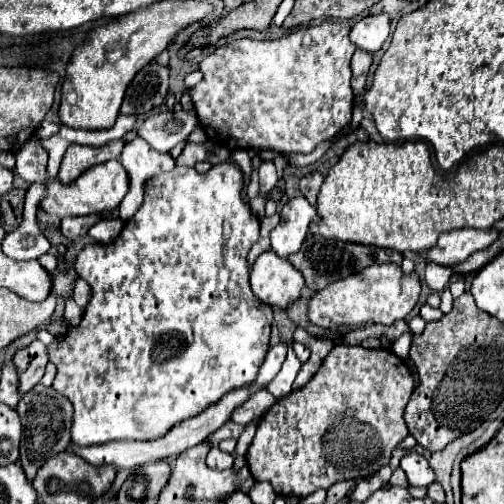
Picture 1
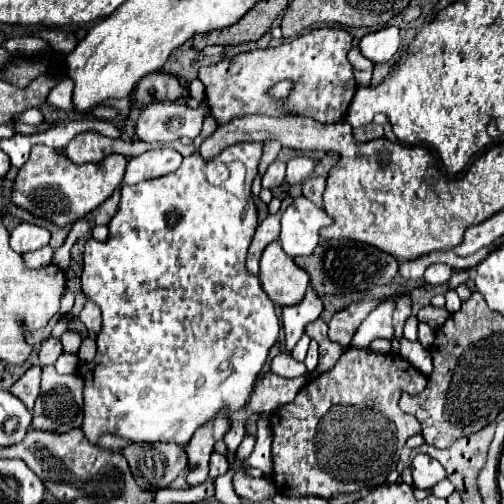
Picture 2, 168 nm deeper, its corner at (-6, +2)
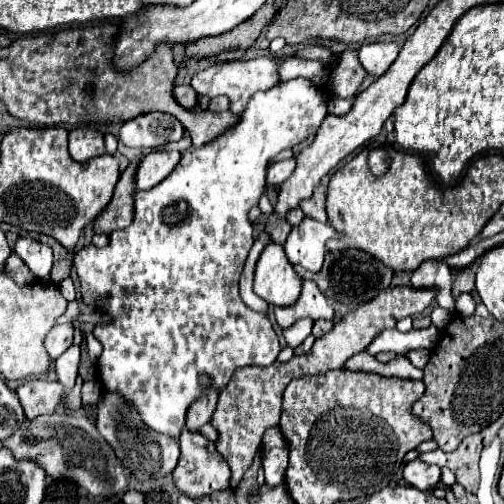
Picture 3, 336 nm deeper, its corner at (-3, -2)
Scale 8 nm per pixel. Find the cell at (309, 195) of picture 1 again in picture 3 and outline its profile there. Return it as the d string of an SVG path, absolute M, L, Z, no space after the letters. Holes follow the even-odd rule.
M318 185L316 191L314 191L314 195L308 201L300 203L300 209L308 217L312 217L312 219L316 219L320 223L326 223L326 187Z

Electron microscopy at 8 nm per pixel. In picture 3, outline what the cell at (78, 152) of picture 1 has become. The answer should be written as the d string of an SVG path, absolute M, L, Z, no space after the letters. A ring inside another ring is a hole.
M90 127L72 129L70 135L70 157L78 163L88 161L90 157L98 157L104 151L104 133Z

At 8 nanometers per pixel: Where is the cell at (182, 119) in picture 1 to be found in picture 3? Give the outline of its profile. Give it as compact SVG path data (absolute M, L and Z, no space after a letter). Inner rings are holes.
M162 111L144 113L120 127L118 139L132 149L152 149L170 141L180 141L184 135L182 123Z

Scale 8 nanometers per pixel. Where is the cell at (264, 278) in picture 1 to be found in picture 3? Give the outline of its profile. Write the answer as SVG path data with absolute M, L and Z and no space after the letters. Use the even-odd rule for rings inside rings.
M268 243L256 263L254 293L270 305L292 305L300 295L302 279L284 255L284 247Z

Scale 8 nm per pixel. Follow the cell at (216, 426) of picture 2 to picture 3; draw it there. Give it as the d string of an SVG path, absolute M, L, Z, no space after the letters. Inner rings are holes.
M212 389L212 393L204 393L204 397L200 397L200 401L194 401L190 407L188 407L188 419L186 419L186 427L190 431L198 431L198 427L210 423L212 419L212 413L214 413L214 407L216 407L216 399L218 399L218 393L216 389Z

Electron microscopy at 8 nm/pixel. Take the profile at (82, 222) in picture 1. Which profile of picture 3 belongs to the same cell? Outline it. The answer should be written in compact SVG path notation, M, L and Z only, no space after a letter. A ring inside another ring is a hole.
M136 157L126 171L120 175L120 181L116 183L114 197L110 205L100 213L100 217L94 221L96 233L112 233L116 229L126 229L132 223L132 197L136 193L136 169L138 169L140 157Z

